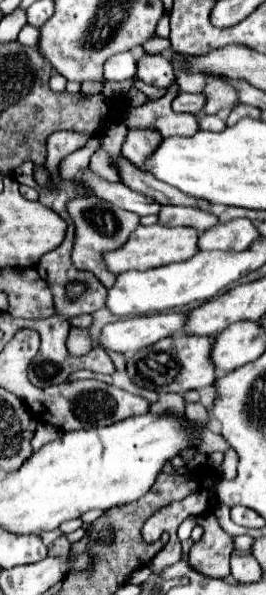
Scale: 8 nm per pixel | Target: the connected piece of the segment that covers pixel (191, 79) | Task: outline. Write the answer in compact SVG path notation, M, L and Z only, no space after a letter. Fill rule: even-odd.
M190 72L178 74L176 82L180 84L182 92L192 92L192 94L198 94L204 88L204 84L206 84L206 80L202 80L200 74L190 74Z

